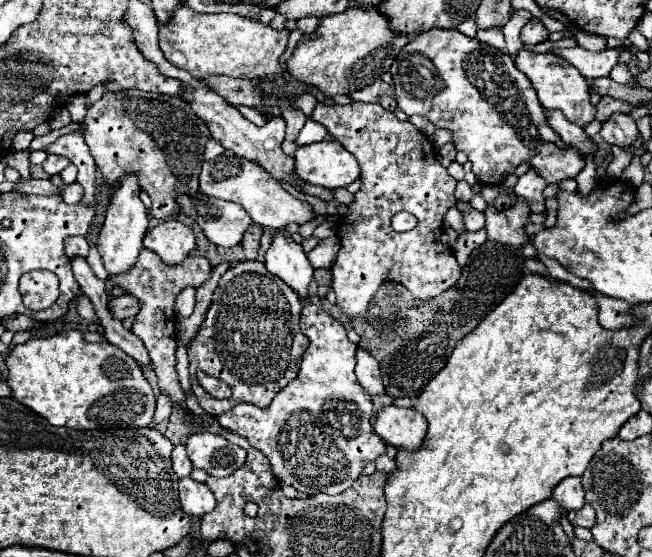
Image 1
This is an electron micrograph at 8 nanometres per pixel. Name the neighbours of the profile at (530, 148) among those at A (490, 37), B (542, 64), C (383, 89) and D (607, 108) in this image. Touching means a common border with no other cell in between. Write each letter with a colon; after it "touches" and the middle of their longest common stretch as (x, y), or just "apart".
A: touches (489, 45)
B: touches (531, 84)
C: touches (394, 98)
D: apart

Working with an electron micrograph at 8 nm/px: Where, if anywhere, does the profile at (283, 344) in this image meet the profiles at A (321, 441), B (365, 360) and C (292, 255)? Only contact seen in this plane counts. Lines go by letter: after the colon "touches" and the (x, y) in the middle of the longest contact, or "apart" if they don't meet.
A: touches (299, 365)
B: apart
C: touches (282, 281)

